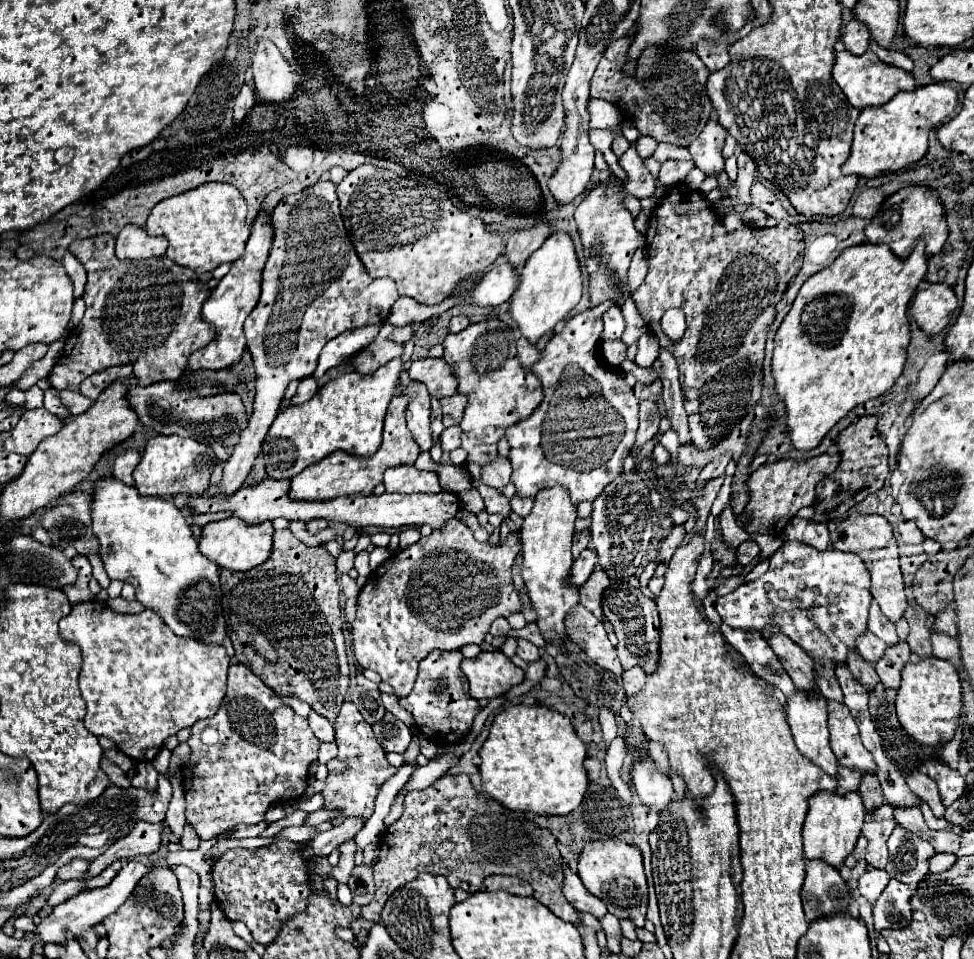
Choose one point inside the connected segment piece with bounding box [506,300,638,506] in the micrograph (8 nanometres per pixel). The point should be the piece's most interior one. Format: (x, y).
(578, 437)

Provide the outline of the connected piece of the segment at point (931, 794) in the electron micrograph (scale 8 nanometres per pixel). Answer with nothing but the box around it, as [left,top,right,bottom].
[906,771,946,818]

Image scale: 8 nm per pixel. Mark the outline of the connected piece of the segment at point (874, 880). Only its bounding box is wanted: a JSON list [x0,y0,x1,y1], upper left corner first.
[858,868,890,904]

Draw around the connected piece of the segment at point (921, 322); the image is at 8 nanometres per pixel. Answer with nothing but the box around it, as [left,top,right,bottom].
[910,282,958,334]

